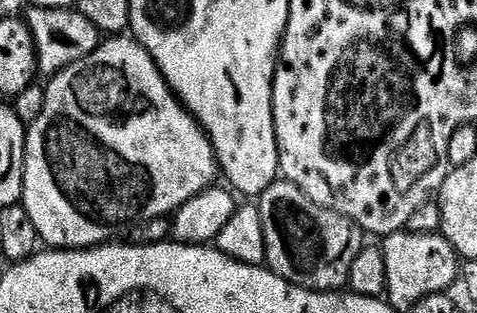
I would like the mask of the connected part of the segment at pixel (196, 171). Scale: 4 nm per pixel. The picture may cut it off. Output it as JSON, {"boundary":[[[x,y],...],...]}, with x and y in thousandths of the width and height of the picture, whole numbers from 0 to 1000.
{"boundary":[[[222,121],[208,137],[199,166],[184,173],[168,198],[143,211],[134,227],[103,246],[94,272],[96,310],[92,351],[84,351],[84,377],[63,393],[55,415],[55,489],[50,492],[50,543],[46,546],[44,652],[59,671],[59,696],[67,696],[67,722],[75,722],[82,770],[113,799],[153,799],[157,792],[193,792],[241,764],[239,741],[270,732],[291,703],[354,693],[394,633],[419,620],[451,585],[453,514],[449,470],[440,463],[430,422],[415,387],[384,345],[371,307],[358,294],[348,256],[331,230],[323,192],[300,160],[298,144],[279,121]]]}

